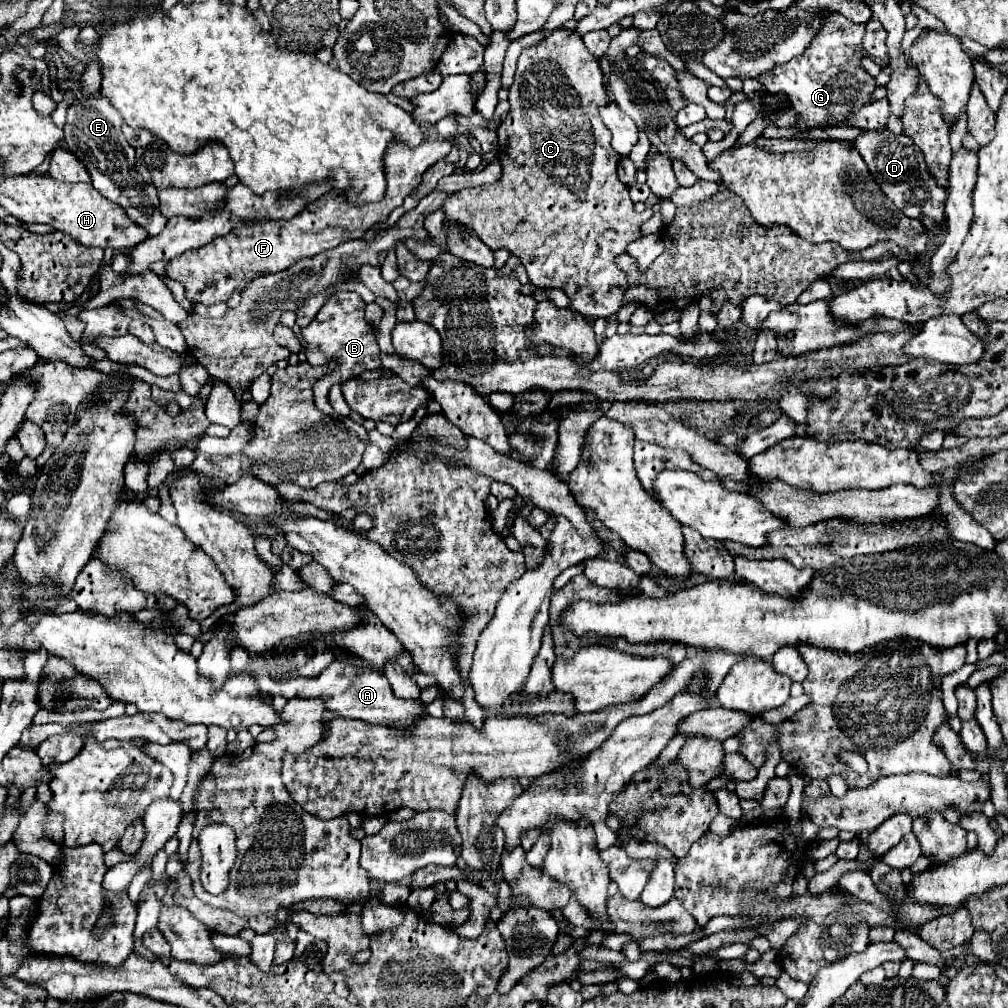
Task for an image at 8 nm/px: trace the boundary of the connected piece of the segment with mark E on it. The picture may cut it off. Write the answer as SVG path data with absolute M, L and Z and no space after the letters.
M98 92L98 98L86 98L86 102L76 100L68 108L64 124L64 142L66 148L86 166L92 186L102 192L110 202L120 204L130 218L150 230L150 236L156 236L164 230L166 218L160 214L158 192L154 186L146 186L140 174L134 170L134 148L126 142L122 134L124 118L114 110L108 98Z

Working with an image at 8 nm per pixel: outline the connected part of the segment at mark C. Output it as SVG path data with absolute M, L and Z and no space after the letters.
M558 28L546 40L542 40L538 46L534 46L530 50L524 50L520 54L518 70L516 70L514 84L510 86L508 102L510 102L510 112L508 112L506 120L498 126L498 160L500 160L502 170L504 170L502 180L498 180L494 184L488 184L488 186L480 186L480 188L466 188L466 190L460 190L460 192L452 194L444 202L446 218L448 220L466 220L468 226L472 228L472 234L476 238L480 238L482 242L486 242L486 246L510 250L514 256L520 258L520 264L526 268L528 278L536 288L562 288L572 298L572 308L578 310L580 314L590 316L590 318L614 316L622 308L624 292L626 292L626 286L628 286L626 274L622 274L622 270L618 268L616 258L626 252L626 246L632 240L640 238L640 226L644 224L644 220L648 216L638 214L634 210L634 204L628 196L628 186L624 186L616 176L616 164L618 164L620 156L610 144L610 130L606 130L602 118L598 118L598 108L602 108L604 102L610 102L610 96L608 96L608 92L604 88L604 80L602 80L602 70L600 70L596 58L586 50L580 36Z

